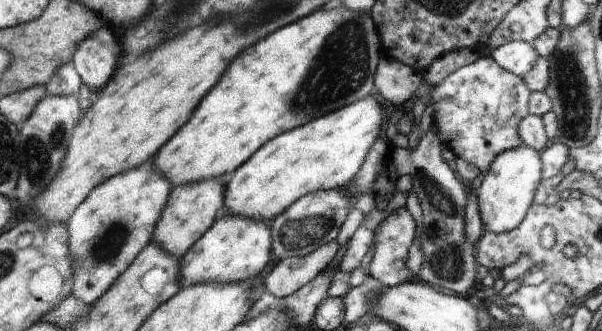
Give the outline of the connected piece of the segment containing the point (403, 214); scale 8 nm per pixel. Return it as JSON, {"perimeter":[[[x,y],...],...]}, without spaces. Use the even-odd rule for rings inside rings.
{"perimeter":[[[405,207],[392,212],[375,228],[375,248],[369,272],[382,286],[397,286],[409,278],[405,260],[415,234],[417,222]]]}

